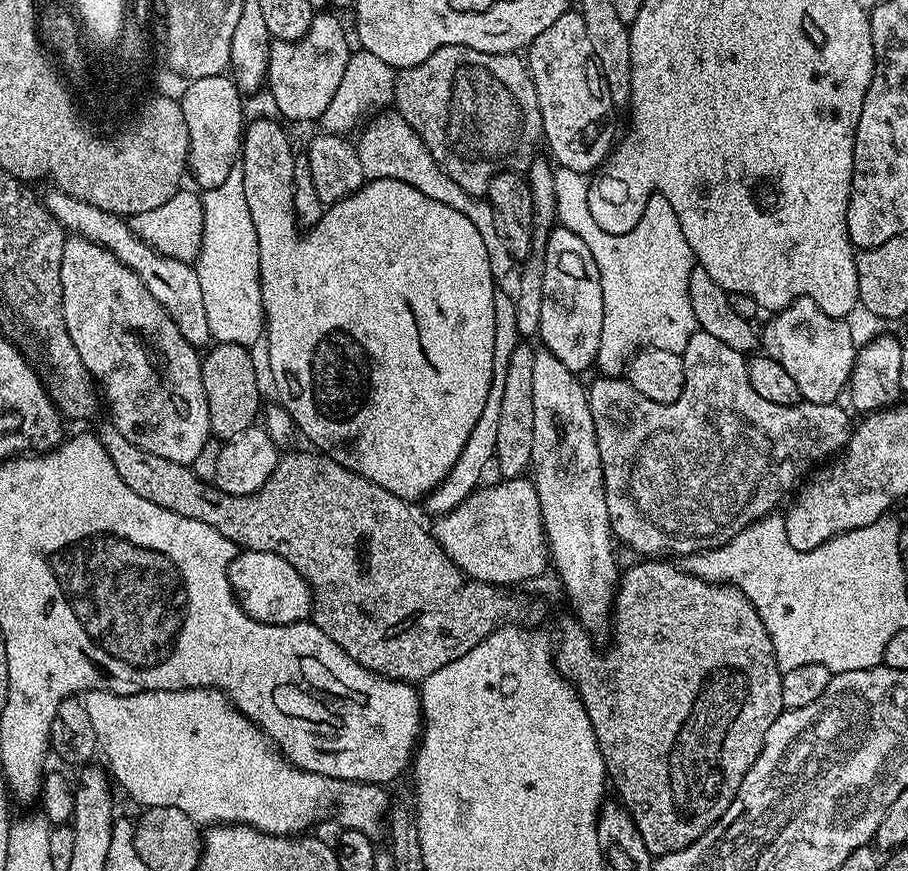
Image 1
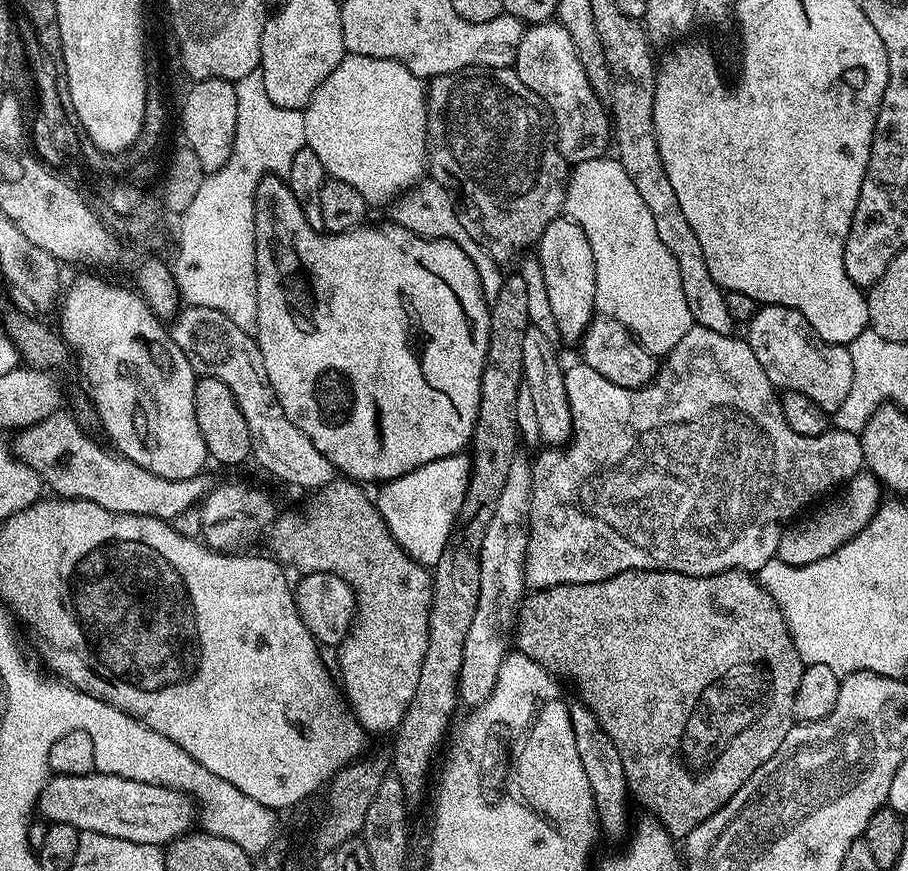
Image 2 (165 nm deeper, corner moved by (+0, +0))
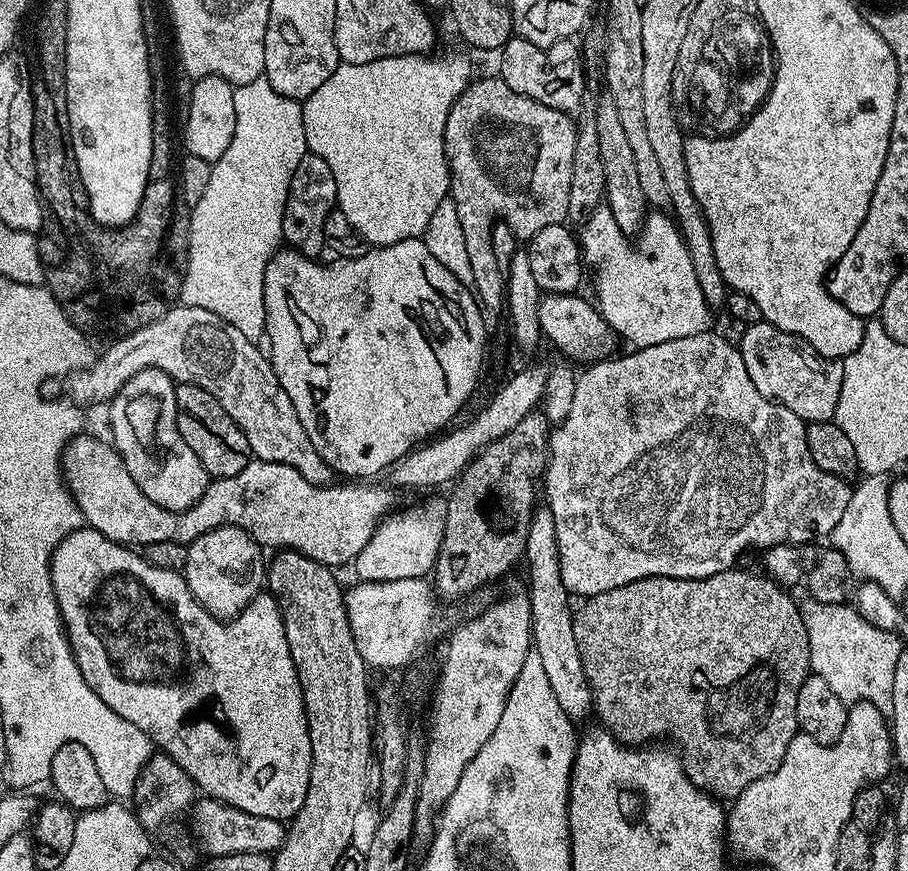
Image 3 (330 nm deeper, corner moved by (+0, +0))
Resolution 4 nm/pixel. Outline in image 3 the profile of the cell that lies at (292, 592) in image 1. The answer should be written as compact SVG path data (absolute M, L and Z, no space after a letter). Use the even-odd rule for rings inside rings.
M402 578L401 580L359 581L354 588L345 591L344 605L354 634L355 646L364 664L371 669L404 668L420 652L420 647L432 636L436 628L436 602L434 588L424 578Z

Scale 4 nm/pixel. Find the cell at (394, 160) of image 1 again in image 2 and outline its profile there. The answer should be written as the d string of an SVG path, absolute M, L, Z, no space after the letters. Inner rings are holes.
M431 178L421 179L419 184L403 193L395 201L395 204L396 207L393 208L391 216L395 223L400 224L414 234L424 236L427 240L449 240L457 244L470 258L470 262L474 262L474 266L478 270L478 278L480 279L485 300L491 302L494 298L498 298L498 290L502 290L502 282L505 278L505 273L503 271L500 272L501 265L482 245L474 242L474 238L470 238L470 234L466 234L466 230L462 228L460 222L453 219L452 207L449 207L448 196L445 195L443 187L438 186L436 180Z

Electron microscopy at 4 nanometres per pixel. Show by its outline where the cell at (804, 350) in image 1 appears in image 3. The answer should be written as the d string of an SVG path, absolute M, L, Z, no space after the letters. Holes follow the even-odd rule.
M767 322L749 324L743 332L744 337L738 340L742 362L746 362L750 382L758 386L762 395L786 406L786 410L794 410L794 414L806 422L822 422L835 417L844 373L841 361L824 359L801 336L778 330Z

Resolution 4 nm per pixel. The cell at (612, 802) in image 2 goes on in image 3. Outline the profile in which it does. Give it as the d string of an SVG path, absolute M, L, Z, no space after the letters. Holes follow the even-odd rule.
M546 504L537 505L531 516L523 559L528 566L526 591L531 606L533 649L542 661L558 706L562 707L569 720L578 724L593 713L592 691L586 681L586 672L582 667L582 658L574 635L574 612L572 605L570 606L570 594L562 582L554 516Z

